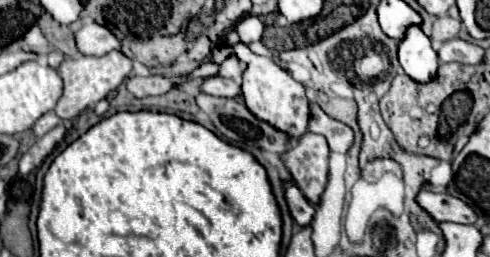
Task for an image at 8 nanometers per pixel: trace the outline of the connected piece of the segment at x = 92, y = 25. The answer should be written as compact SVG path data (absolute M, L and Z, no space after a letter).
M86 22L76 34L76 48L86 56L104 56L110 50L118 50L120 42L118 38L104 26L96 22Z

